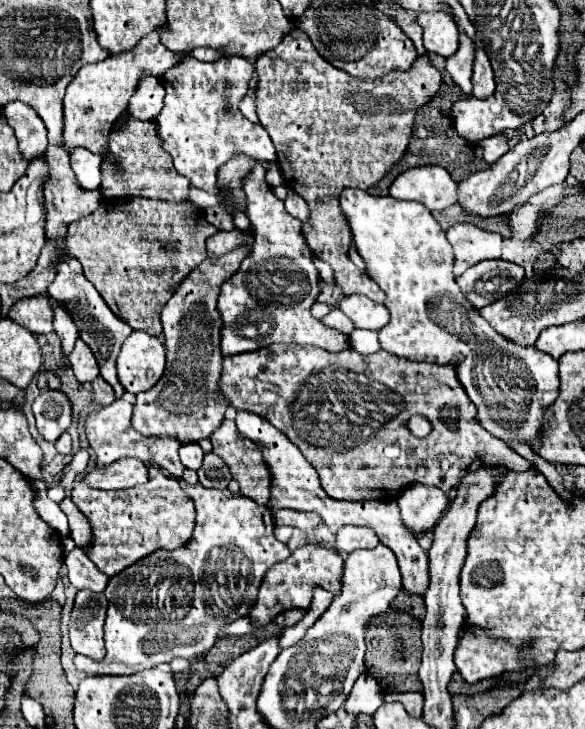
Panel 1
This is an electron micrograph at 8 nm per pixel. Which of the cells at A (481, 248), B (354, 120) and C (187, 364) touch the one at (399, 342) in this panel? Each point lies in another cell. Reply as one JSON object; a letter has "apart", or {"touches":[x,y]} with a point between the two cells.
{"A":{"touches":[453,252]},"B":{"touches":[342,211]},"C":"apart"}

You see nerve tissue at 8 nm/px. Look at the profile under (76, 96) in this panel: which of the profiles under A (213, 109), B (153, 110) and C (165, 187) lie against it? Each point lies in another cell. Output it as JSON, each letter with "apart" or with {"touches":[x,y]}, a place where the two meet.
{"A":{"touches":[195,59]},"B":{"touches":[137,87]},"C":{"touches":[107,137]}}

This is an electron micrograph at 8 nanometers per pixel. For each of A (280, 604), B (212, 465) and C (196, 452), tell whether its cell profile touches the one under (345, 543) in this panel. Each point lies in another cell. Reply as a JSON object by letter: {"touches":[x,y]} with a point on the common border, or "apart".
{"A":{"touches":[338,552]},"B":"apart","C":"apart"}

